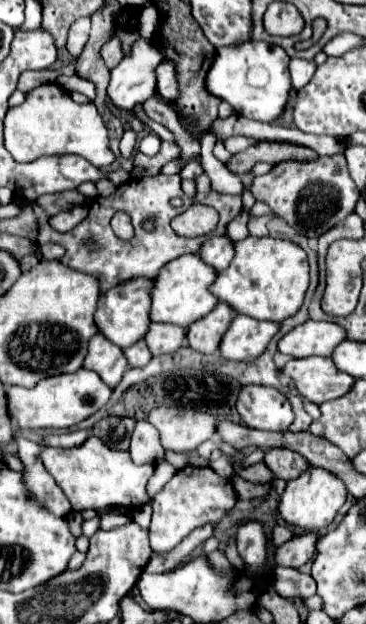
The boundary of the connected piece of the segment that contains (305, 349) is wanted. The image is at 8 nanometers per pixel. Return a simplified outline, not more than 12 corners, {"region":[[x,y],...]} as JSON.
{"region":[[308,320],[280,338],[292,358],[330,356],[346,332]]}

